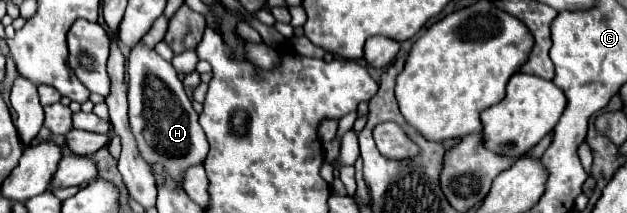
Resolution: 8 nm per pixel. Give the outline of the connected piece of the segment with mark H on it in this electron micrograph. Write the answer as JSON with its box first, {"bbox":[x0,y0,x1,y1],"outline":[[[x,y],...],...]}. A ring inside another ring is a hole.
{"bbox":[127,44,209,188],"outline":[[[137,44],[127,60],[127,74],[129,126],[137,140],[139,154],[149,164],[157,186],[165,184],[165,180],[173,180],[175,186],[181,188],[187,168],[203,164],[209,150],[205,132],[197,122],[197,112],[193,110],[191,100],[185,94],[185,88],[177,78],[175,68],[167,60],[163,60],[155,50]],[[157,164],[163,166],[165,174],[153,170],[153,166]]]}

